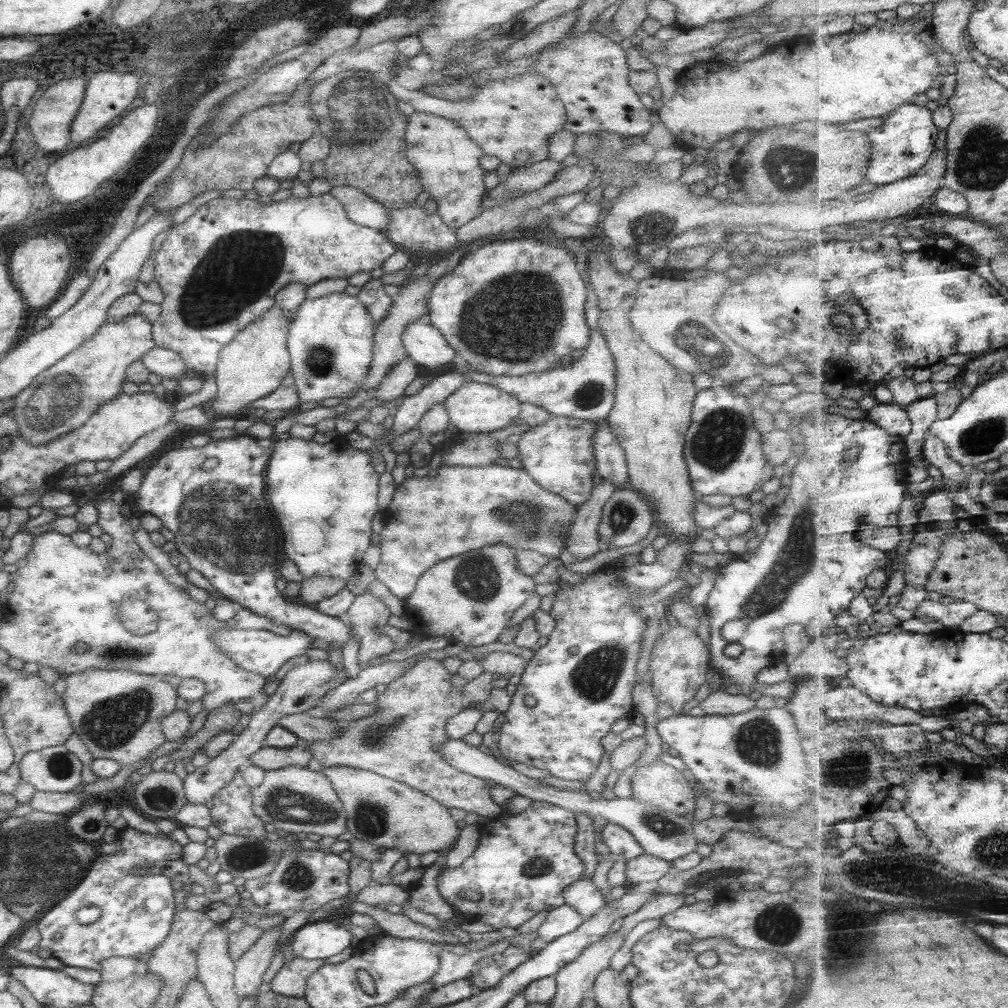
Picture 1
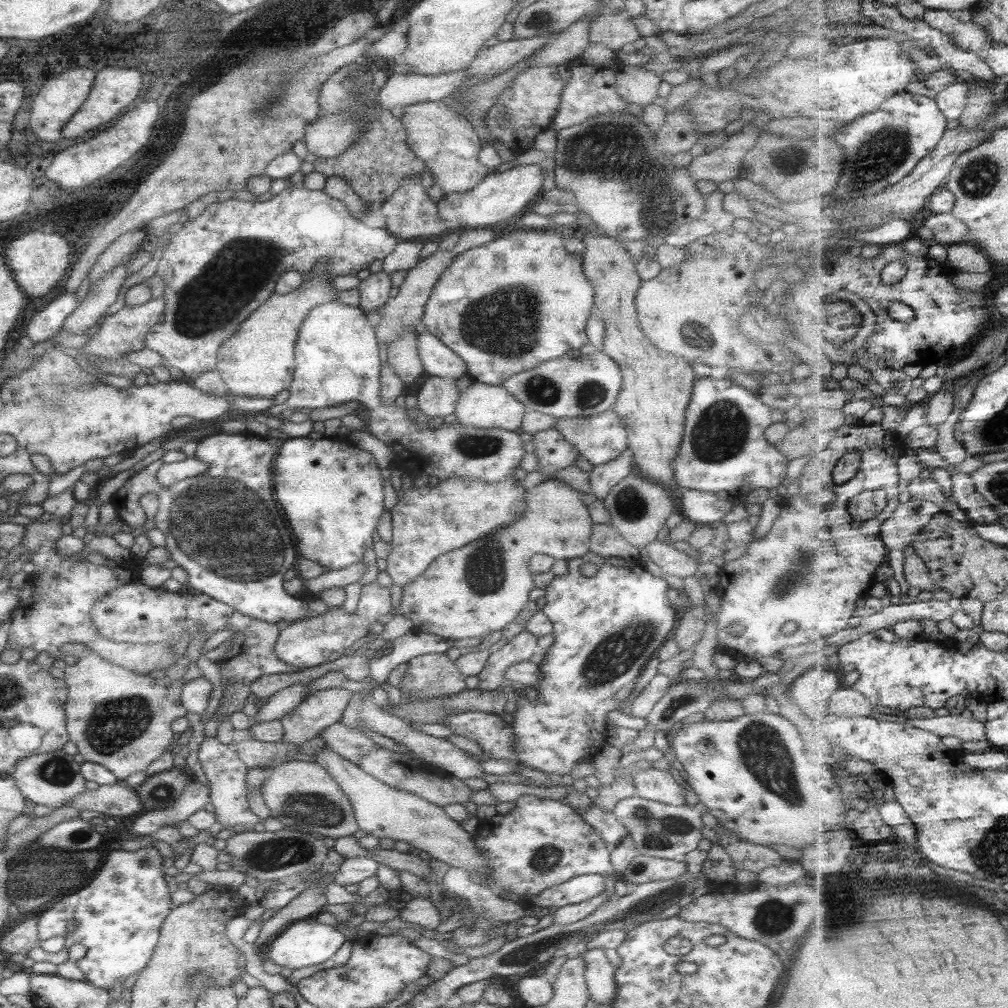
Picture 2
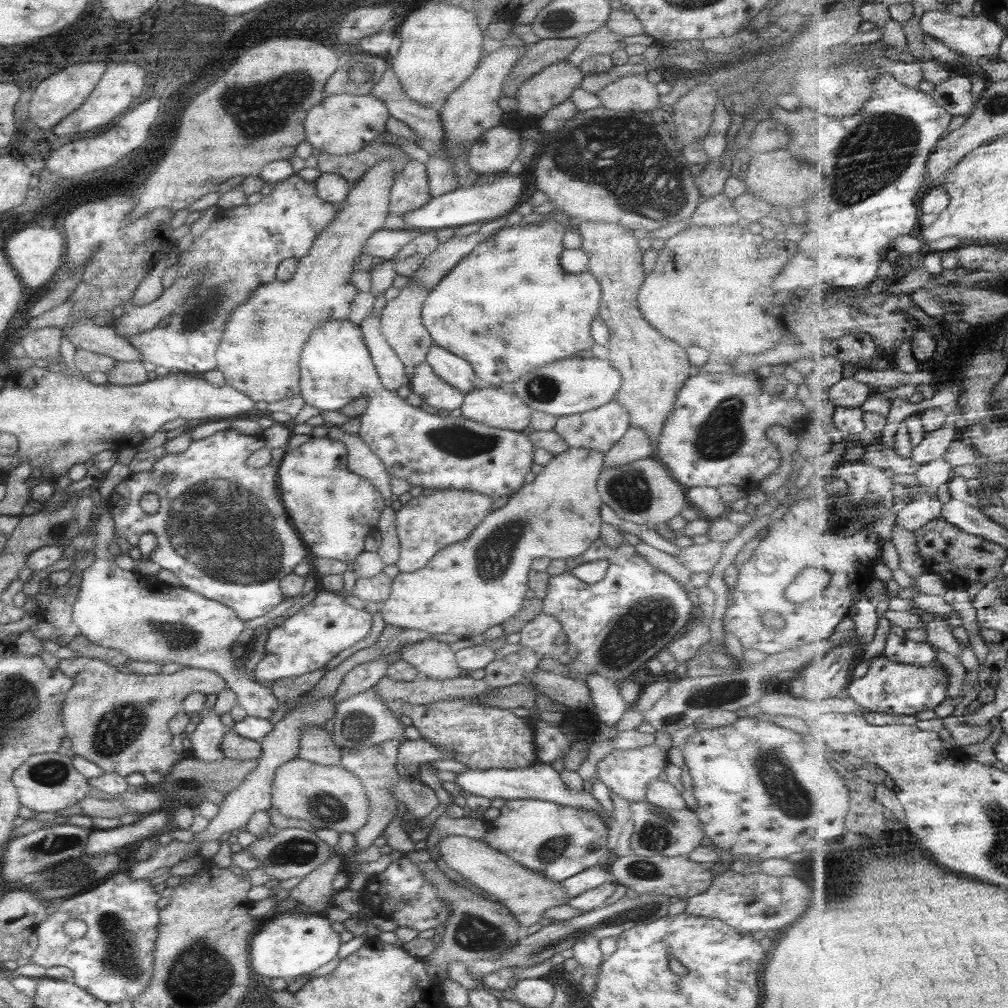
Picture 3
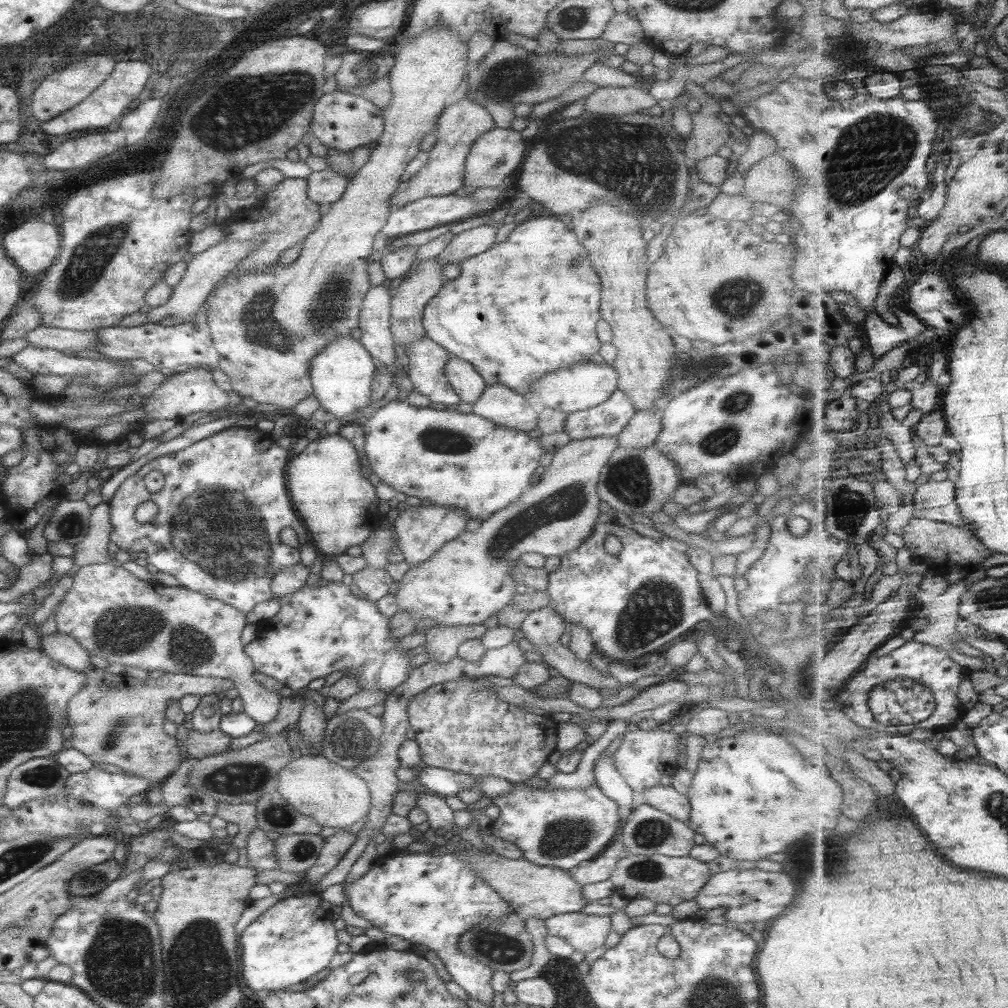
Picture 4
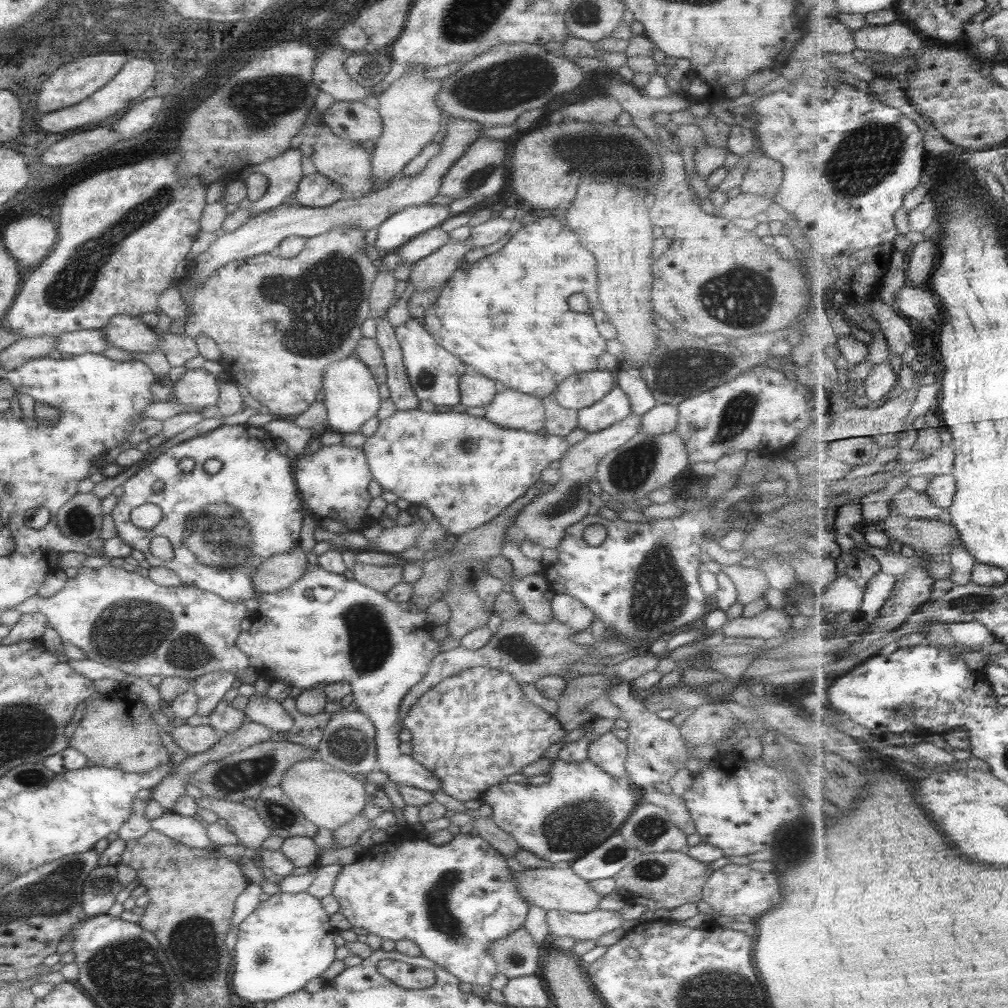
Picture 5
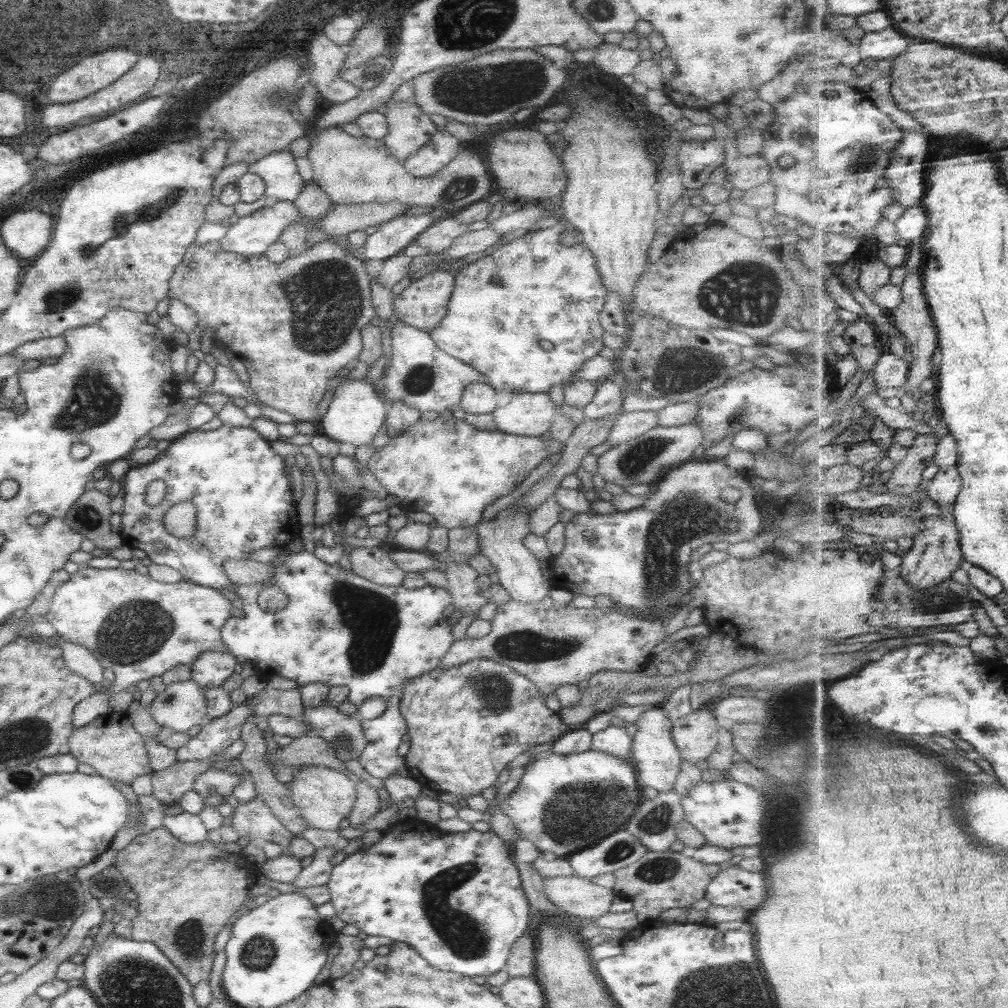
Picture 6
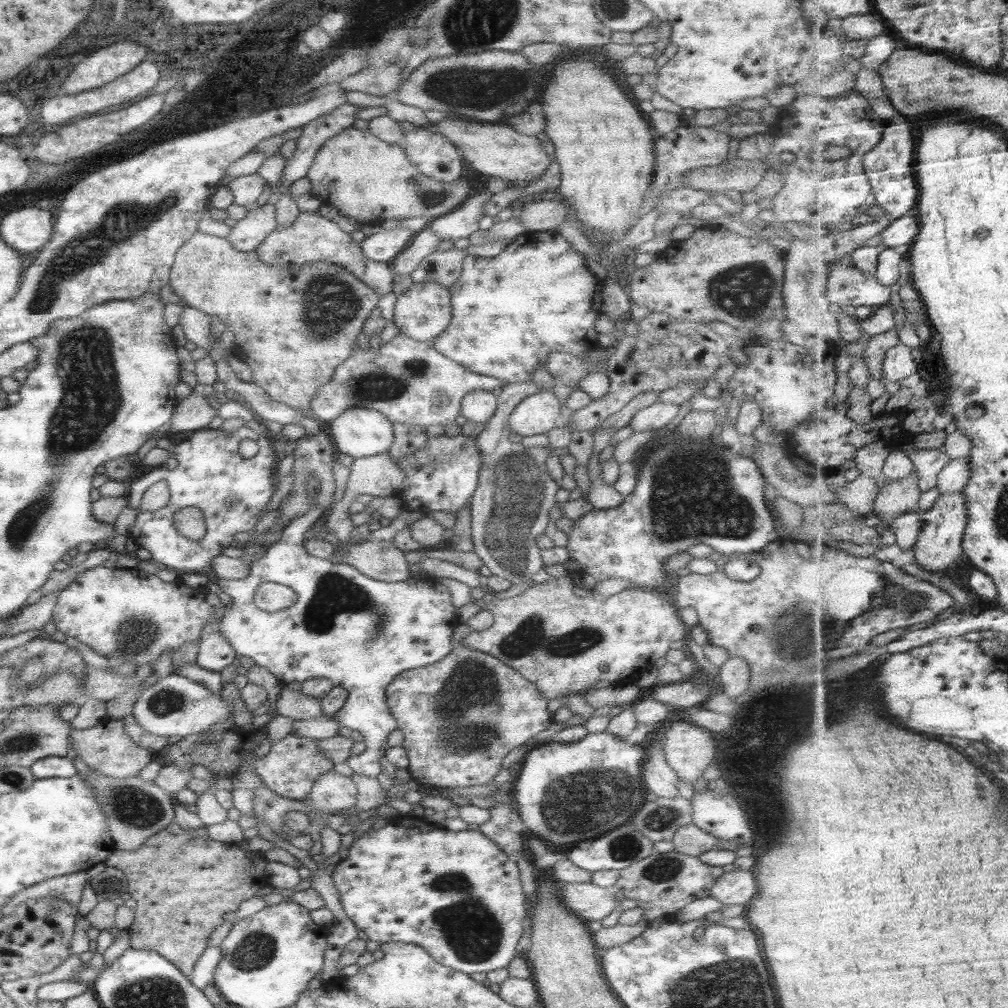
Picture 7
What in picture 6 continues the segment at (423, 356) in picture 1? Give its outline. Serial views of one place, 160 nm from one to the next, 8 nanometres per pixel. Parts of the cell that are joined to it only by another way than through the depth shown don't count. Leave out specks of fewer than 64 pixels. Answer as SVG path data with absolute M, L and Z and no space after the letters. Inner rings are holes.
M471 382L460 394L459 409L467 414L491 413L497 407L496 393L484 382Z

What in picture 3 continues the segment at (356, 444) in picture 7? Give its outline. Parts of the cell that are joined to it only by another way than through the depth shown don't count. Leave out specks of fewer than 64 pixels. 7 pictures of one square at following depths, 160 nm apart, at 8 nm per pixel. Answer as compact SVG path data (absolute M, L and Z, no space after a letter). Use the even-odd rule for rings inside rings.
M348 319L327 320L319 328L312 330L308 338L299 353L298 396L307 406L327 413L334 413L355 398L365 398L366 405L359 416L360 424L356 435L384 464L387 474L407 480L411 487L420 486L434 491L464 490L484 494L493 500L517 490L524 483L524 476L530 472L534 450L528 436L520 431L485 426L462 416L440 417L409 406L403 398L380 385L360 328Z

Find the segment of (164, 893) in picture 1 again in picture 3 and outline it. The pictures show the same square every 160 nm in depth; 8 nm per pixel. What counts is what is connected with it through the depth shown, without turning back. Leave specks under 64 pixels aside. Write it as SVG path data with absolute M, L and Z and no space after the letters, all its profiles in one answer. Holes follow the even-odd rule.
M121 869L110 876L103 883L92 888L90 891L67 898L59 904L59 910L47 915L41 923L33 929L36 934L37 944L35 950L28 958L28 962L49 968L62 966L71 971L70 981L85 990L87 994L97 1000L120 1003L128 1000L132 1003L133 998L141 994L143 987L149 982L152 973L153 945L157 936L159 909L155 902L159 900L160 893L155 892L148 879L133 880ZM76 918L87 926L87 930L79 939L70 939L61 926L69 920Z

